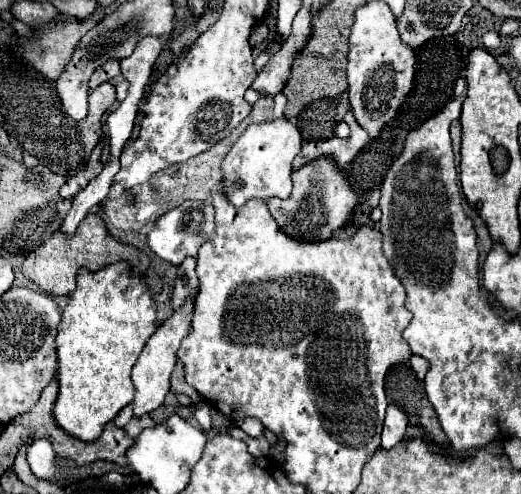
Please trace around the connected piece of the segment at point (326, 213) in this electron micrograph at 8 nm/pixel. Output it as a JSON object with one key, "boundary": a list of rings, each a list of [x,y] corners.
{"boundary":[[[319,158],[311,164],[293,172],[293,192],[287,200],[269,198],[267,208],[271,216],[275,216],[277,224],[289,232],[289,236],[297,236],[297,240],[327,240],[331,234],[345,224],[353,208],[359,204],[357,192],[345,180],[345,174],[337,170],[331,160]]]}

